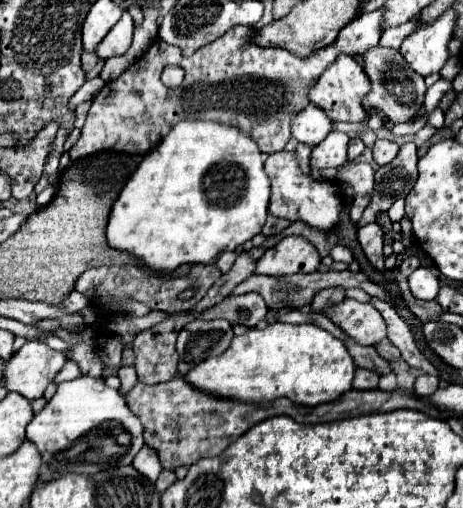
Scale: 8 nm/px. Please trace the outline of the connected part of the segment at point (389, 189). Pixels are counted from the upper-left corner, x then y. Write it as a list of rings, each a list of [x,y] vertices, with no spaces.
[[[404,143],[390,165],[378,167],[374,177],[372,201],[366,207],[358,227],[364,227],[364,223],[376,221],[376,213],[388,211],[396,199],[406,197],[412,191],[418,175],[416,163],[418,163],[416,145]]]

